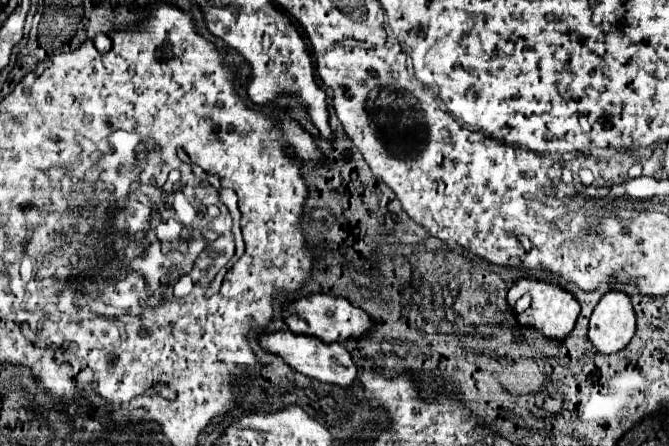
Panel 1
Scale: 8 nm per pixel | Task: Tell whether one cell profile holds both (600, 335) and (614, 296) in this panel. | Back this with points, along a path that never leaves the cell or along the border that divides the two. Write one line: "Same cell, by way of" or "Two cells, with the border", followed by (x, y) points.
Same cell, by way of (607, 316)

